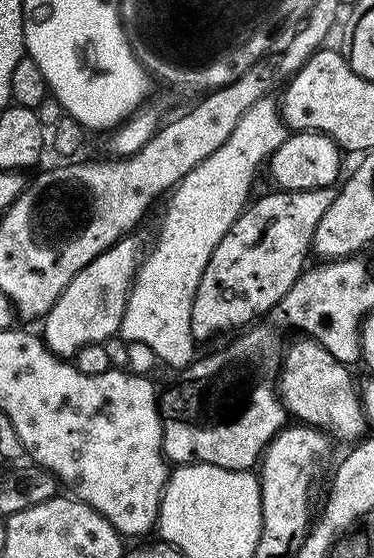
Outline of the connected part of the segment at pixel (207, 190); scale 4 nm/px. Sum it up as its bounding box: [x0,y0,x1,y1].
[119,94,288,371]

